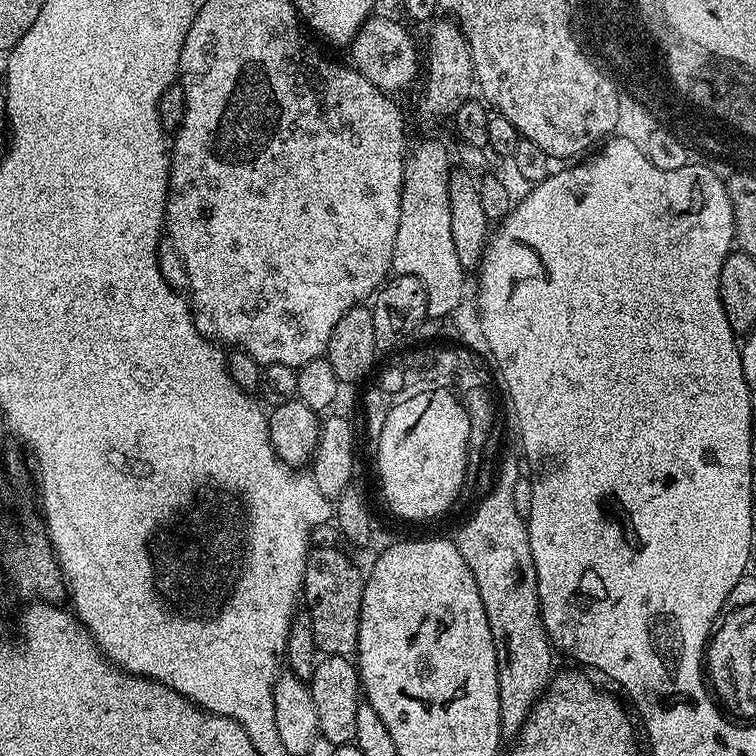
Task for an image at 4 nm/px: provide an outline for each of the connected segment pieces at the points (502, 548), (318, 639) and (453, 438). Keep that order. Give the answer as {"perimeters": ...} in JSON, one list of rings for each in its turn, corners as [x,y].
{"perimeters":[[[[506,461],[496,476],[496,485],[481,498],[480,505],[478,500],[471,509],[472,517],[461,526],[460,537],[454,540],[456,549],[462,558],[466,558],[466,566],[470,566],[470,574],[474,574],[474,582],[478,582],[486,622],[490,622],[490,634],[494,638],[498,658],[500,730],[509,738],[519,736],[520,727],[528,721],[537,700],[547,692],[554,675],[554,645],[540,617],[528,525],[514,506],[514,485],[521,479],[521,465],[519,468],[514,461]]],[[[336,548],[311,549],[308,569],[304,572],[302,593],[306,611],[313,622],[313,638],[317,649],[324,656],[351,657],[356,651],[358,626],[360,625],[360,603],[364,593],[362,572],[352,565],[352,560]]],[[[426,390],[394,407],[387,414],[381,437],[374,444],[376,468],[380,471],[380,488],[384,491],[384,500],[388,503],[389,510],[404,520],[432,520],[435,516],[442,515],[448,507],[453,507],[469,471],[469,438],[470,418],[466,418],[461,397],[455,391]]]]}

